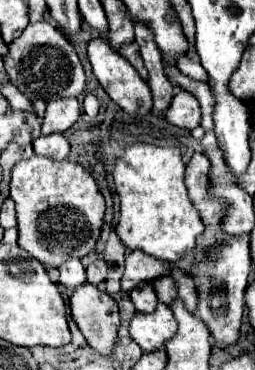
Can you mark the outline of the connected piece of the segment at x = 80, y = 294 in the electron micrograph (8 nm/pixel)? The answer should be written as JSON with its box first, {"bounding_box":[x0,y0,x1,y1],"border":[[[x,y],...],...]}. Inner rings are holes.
{"bounding_box":[70,282,120,354],"border":[[[84,282],[70,296],[70,314],[86,342],[100,354],[112,354],[120,326],[118,304],[100,286]]]}

